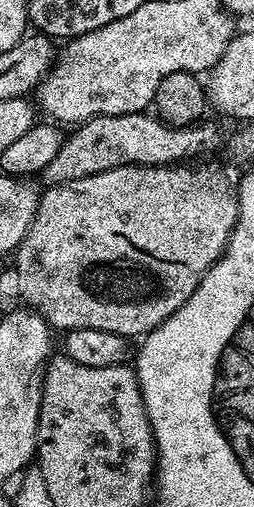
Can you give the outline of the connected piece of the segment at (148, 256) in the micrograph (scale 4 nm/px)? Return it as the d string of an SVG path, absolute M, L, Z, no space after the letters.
M163 165L160 167L117 167L108 169L104 173L96 173L92 177L80 177L76 181L55 183L47 186L38 196L38 208L34 213L34 220L26 230L16 252L18 259L18 291L27 308L33 309L46 318L51 328L58 329L108 329L108 333L120 333L127 337L145 337L155 331L158 326L196 289L206 271L226 249L232 229L238 220L238 196L233 182L226 180L222 171L213 171L210 167L184 167L186 165Z

